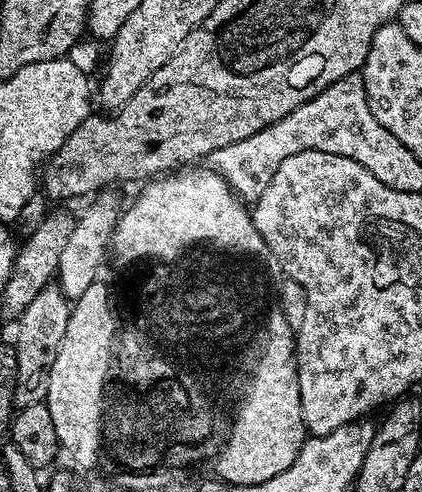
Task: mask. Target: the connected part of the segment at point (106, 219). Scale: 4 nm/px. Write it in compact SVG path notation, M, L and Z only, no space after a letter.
M101 189L88 205L77 215L74 231L66 240L65 249L62 250L62 257L59 259L57 268L58 286L63 290L64 295L70 300L81 297L87 287L97 283L98 272L104 262L111 245L112 233L115 232L116 223L122 212L122 203L115 189Z

